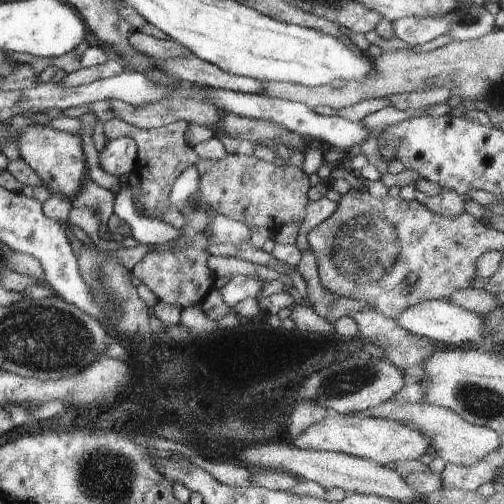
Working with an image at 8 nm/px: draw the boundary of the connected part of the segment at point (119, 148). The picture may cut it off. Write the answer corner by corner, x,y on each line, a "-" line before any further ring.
125,136
111,139
98,152
97,164
111,177
128,175
137,168
136,144

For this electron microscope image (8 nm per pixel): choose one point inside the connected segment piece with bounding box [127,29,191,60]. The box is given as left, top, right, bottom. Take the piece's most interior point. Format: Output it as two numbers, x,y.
147,45

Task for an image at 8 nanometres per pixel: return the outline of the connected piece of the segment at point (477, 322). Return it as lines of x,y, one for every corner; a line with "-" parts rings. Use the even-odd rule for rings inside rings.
445,299
421,300
421,302
405,308
399,314
396,323
403,330
423,338
431,339
442,346
477,343
477,340
481,337
481,326
483,326
481,315
463,310

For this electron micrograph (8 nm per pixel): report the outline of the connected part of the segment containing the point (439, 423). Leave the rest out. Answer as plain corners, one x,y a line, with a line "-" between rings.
385,400
375,406
366,408
358,412
361,416
373,416
373,418
385,418
385,420
395,420
401,424
407,424
409,428
421,432
427,436
429,446
437,452
439,457
446,460
447,463
459,465
475,464
482,456
493,452
501,442
499,442
498,432
489,430
489,428
465,422
456,412
445,407
427,403
397,404
393,400

